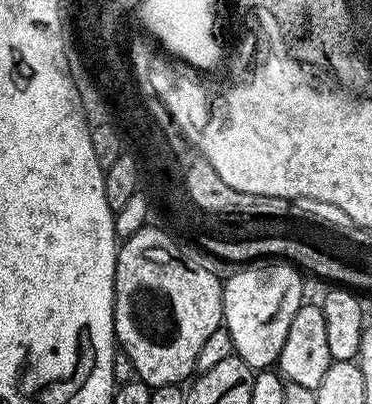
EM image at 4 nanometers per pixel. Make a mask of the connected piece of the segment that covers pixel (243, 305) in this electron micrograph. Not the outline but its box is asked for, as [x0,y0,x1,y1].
[222,264,305,372]

